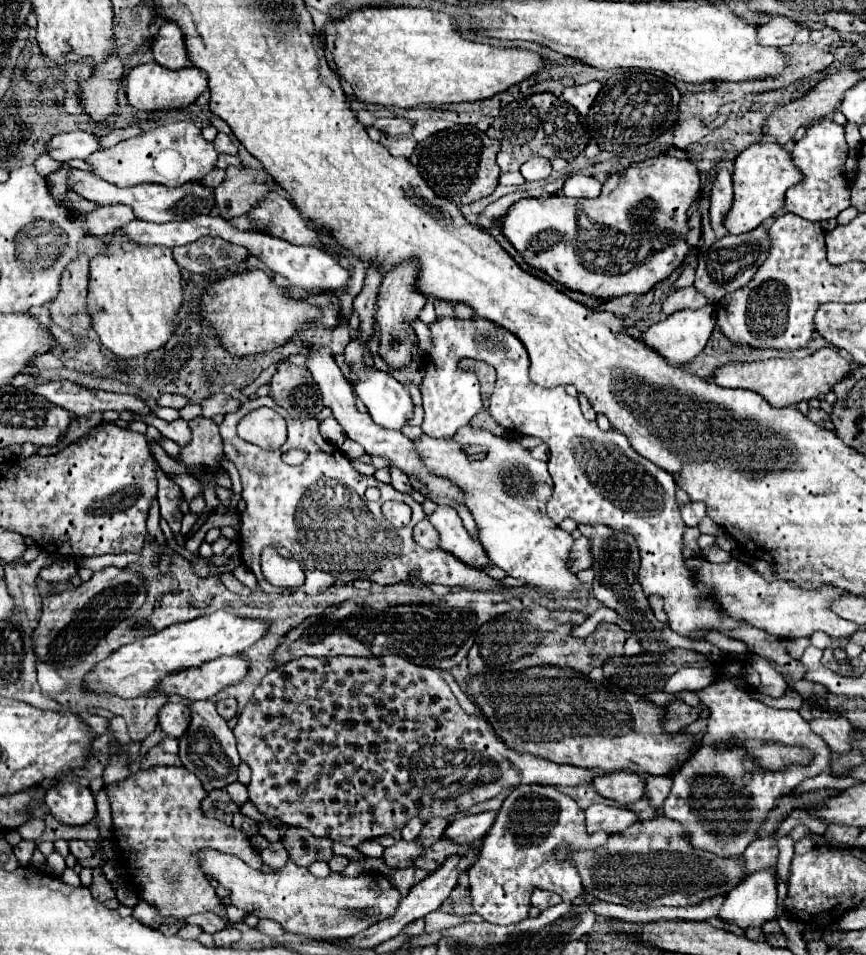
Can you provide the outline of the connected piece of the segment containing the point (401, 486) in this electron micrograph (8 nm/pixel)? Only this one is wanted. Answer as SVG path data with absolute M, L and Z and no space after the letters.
M391 468L391 486L393 486L393 488L397 488L399 492L405 492L405 494L409 494L409 492L411 492L409 478L407 478L403 472L399 472L397 468Z

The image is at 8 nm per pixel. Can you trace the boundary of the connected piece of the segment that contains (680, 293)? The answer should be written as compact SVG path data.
M691 286L691 288L681 288L681 290L673 290L669 296L667 296L667 300L663 302L663 310L661 310L661 314L663 316L669 316L669 314L673 314L673 312L677 312L677 310L685 310L685 308L703 308L707 304L707 300L705 300L705 296L703 294L699 294L699 292L695 292L695 288Z

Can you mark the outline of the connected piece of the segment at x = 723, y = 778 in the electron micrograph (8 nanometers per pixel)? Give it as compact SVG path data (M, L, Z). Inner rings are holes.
M725 660L717 680L695 690L695 694L701 704L709 708L707 732L703 734L699 748L673 776L673 788L663 804L663 816L685 828L691 846L707 850L719 858L741 856L745 848L759 838L759 828L783 792L791 792L803 780L827 770L831 750L821 736L811 732L797 710L777 710L753 700L749 684L743 678L741 660ZM747 740L807 748L813 758L809 764L789 764L783 770L767 770L757 766L745 750L743 744Z

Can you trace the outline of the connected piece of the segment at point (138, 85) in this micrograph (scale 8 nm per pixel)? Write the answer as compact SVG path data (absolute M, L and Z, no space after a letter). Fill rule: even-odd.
M157 62L139 64L139 66L131 68L131 72L127 74L127 80L125 80L127 100L137 110L183 108L183 106L189 106L191 102L195 102L203 94L205 88L207 88L207 78L199 68L187 66L181 70L167 70L165 66L161 66Z

